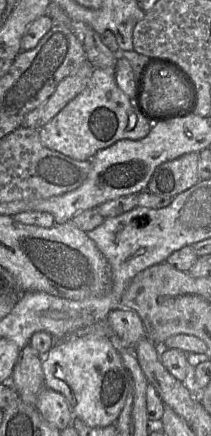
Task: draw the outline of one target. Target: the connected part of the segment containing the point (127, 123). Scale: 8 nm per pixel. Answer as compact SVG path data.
M95 68L87 86L56 116L39 129L41 143L74 160L92 160L101 149L123 139L139 140L154 123L117 85L115 68Z

